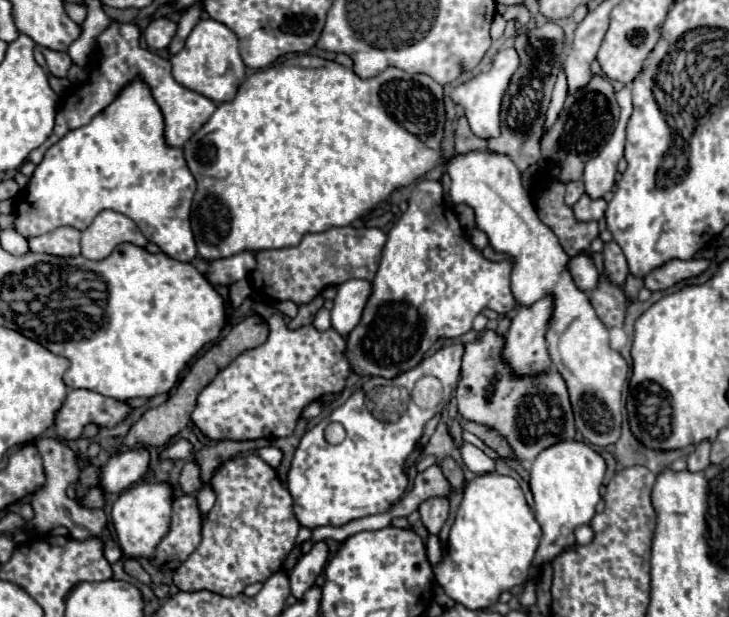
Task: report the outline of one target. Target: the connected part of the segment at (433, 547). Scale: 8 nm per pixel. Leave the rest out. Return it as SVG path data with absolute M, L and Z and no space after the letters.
M429 535L429 539L427 539L427 557L429 557L431 565L439 563L439 559L443 557L443 553L441 553L441 543L439 543L439 539L437 539L435 535Z

